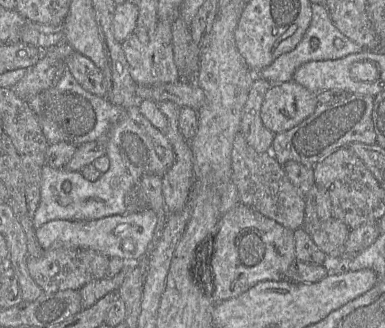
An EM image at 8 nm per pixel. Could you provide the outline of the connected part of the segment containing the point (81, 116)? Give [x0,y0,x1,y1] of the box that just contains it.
[34,69,174,228]

